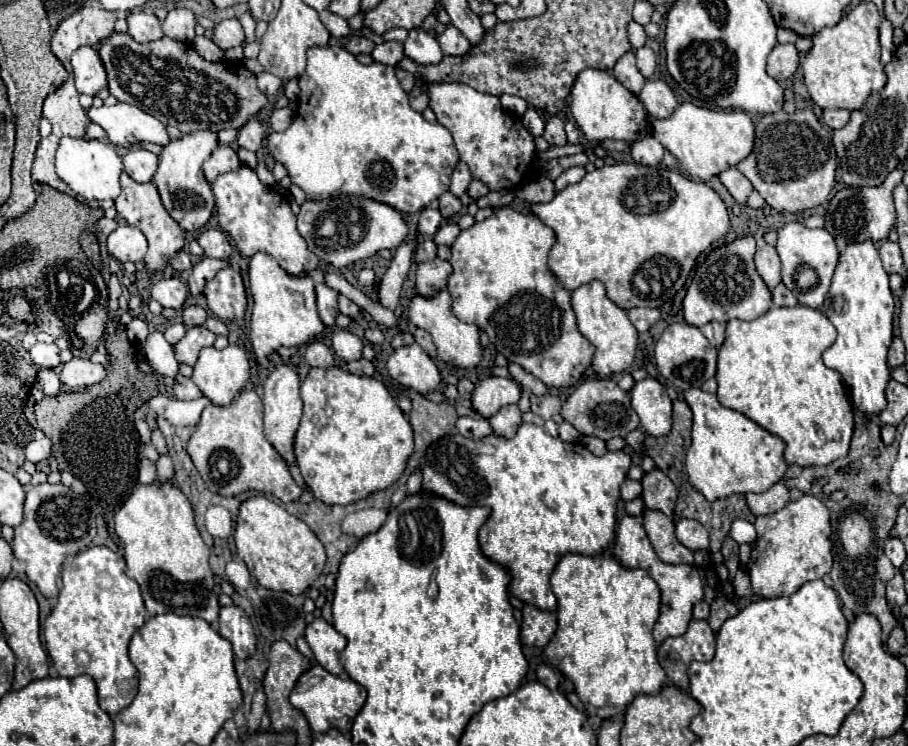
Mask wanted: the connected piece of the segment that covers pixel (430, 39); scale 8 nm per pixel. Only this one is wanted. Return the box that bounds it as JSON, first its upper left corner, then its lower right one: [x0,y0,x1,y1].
[403,29,443,65]

